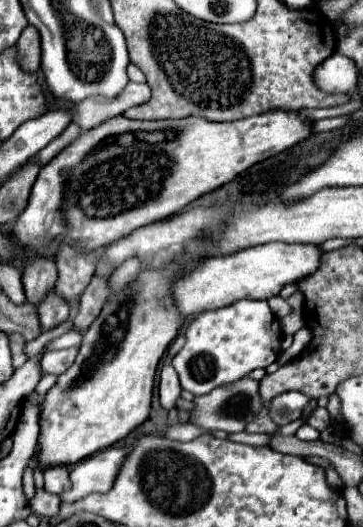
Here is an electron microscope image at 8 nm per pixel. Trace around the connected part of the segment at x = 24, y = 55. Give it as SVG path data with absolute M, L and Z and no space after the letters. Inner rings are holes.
M27 27L17 41L17 61L23 71L35 73L41 65L41 43L35 27Z

